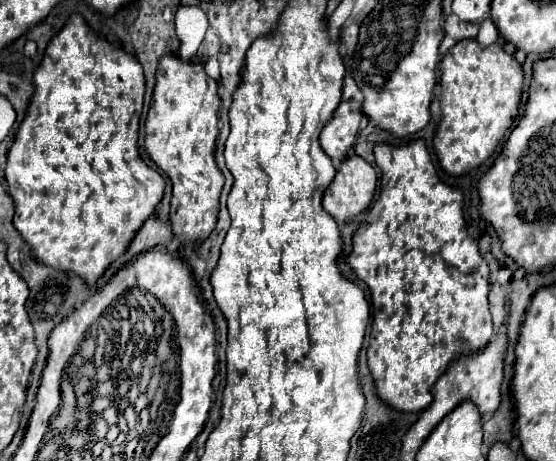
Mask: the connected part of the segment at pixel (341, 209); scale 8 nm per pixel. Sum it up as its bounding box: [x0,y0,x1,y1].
[324,153,376,225]

